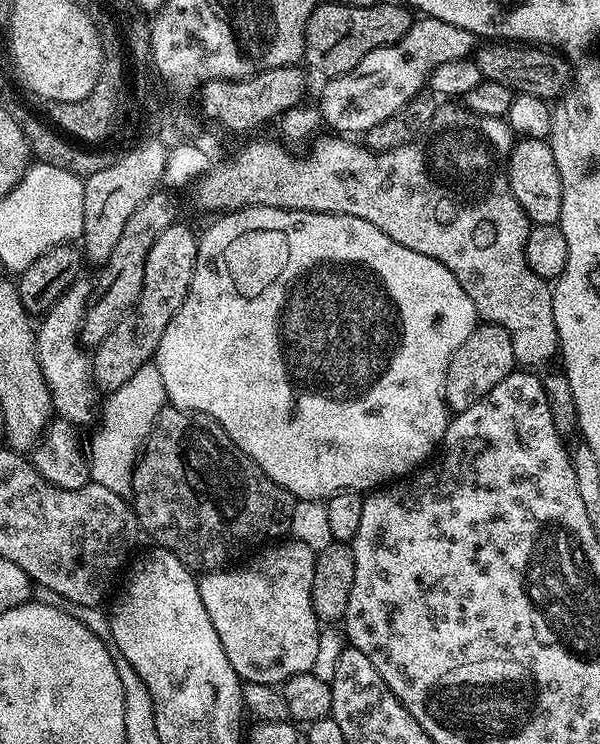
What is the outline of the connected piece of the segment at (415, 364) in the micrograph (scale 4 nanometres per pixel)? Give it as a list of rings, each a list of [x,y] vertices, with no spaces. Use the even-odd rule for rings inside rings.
[[[253,206],[217,216],[220,217],[204,233],[199,233],[190,290],[170,326],[166,326],[154,357],[158,374],[162,374],[162,386],[166,386],[168,404],[215,418],[234,443],[296,500],[324,500],[336,492],[364,494],[415,473],[444,439],[450,419],[450,409],[444,401],[446,370],[454,350],[470,338],[478,323],[474,302],[470,302],[470,294],[462,290],[458,278],[442,262],[398,246],[374,222],[350,218],[350,214]]]

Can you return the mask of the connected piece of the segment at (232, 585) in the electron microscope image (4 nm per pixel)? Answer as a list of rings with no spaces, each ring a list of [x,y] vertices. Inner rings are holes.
[[[291,538],[273,543],[265,547],[263,552],[264,560],[250,565],[249,568],[229,566],[219,572],[205,573],[199,577],[198,583],[202,606],[206,606],[206,614],[210,614],[214,630],[218,630],[218,642],[222,642],[222,650],[226,650],[226,658],[230,658],[230,666],[234,666],[241,681],[280,686],[289,676],[297,676],[311,669],[312,659],[318,654],[322,624],[312,614],[314,553],[302,542]]]

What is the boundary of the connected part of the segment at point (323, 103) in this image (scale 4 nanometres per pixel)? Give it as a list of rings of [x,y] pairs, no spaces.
[[[433,16],[417,19],[410,30],[398,42],[370,50],[354,70],[341,76],[333,76],[320,92],[318,109],[323,123],[329,124],[336,134],[363,134],[378,122],[386,122],[406,102],[410,102],[419,92],[425,91],[434,70],[442,62],[458,62],[469,59],[477,51],[478,38],[462,26],[442,22]]]

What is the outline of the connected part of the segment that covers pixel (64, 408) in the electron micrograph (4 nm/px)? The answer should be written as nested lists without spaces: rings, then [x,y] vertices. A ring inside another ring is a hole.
[[[78,278],[54,302],[49,312],[39,321],[36,333],[36,353],[40,363],[41,376],[49,390],[53,413],[61,420],[68,420],[74,426],[88,424],[97,419],[96,392],[98,384],[92,372],[92,361],[82,343],[80,327],[83,326],[84,312],[87,311],[94,288],[84,278]]]

